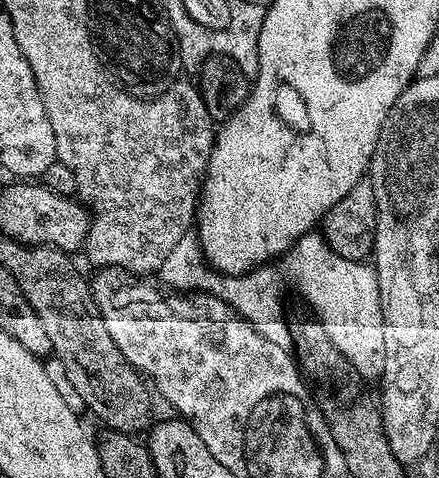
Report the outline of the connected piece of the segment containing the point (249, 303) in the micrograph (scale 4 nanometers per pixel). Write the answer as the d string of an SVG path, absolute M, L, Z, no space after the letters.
M197 232L186 233L172 247L172 255L164 259L158 268L157 276L162 277L161 284L175 291L201 291L220 299L225 305L231 305L245 321L254 325L265 337L282 339L288 333L288 321L282 318L282 277L273 273L270 267L259 267L248 273L235 277L209 268L202 256Z

